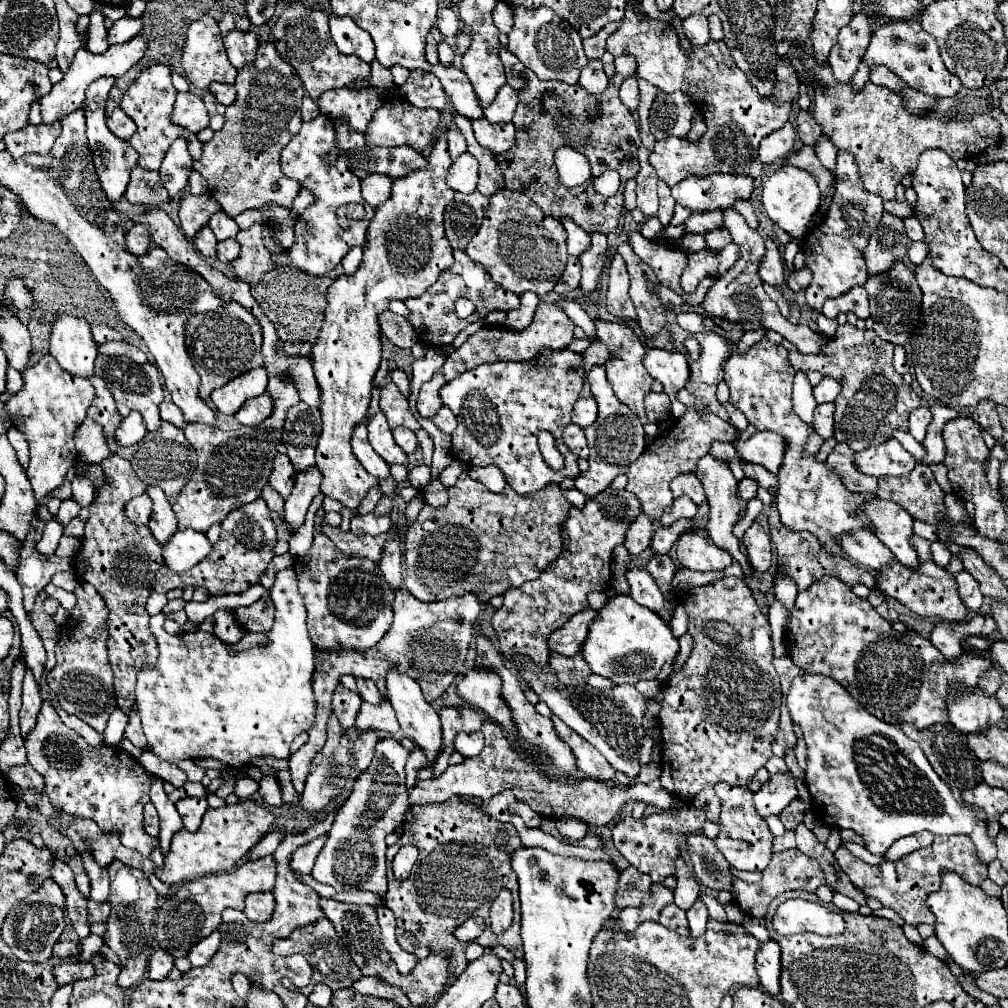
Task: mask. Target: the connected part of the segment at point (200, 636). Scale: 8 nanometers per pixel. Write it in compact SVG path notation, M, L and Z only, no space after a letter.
M293 569L277 573L271 589L275 605L275 625L269 631L269 645L251 647L241 653L231 653L225 643L213 633L191 631L181 635L169 635L163 629L165 615L151 617L149 627L159 643L159 659L153 667L145 667L137 675L137 711L141 715L143 731L147 735L151 751L169 763L183 759L219 759L229 769L245 769L247 763L261 761L265 757L289 759L291 741L307 731L315 719L315 699L311 689L313 679L313 643L305 627L305 603L297 591L297 577Z

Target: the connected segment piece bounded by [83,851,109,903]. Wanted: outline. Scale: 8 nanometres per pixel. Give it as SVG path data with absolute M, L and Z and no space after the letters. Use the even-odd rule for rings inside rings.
M89 851L83 853L83 867L85 867L85 871L87 871L89 879L91 879L91 895L89 897L95 903L105 903L107 895L109 895L109 875L107 875L107 869L99 867L93 861Z

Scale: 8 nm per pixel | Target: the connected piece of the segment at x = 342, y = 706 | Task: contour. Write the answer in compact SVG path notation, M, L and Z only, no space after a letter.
M337 685L335 693L333 693L333 715L339 719L343 729L353 727L355 717L359 713L361 707L361 697L349 689L345 689L343 685Z

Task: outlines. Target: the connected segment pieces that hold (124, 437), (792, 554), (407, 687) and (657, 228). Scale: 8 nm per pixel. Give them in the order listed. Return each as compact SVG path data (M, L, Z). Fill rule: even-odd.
M131 411L131 413L123 419L121 427L117 429L115 439L117 439L119 445L129 447L129 445L139 443L145 435L147 435L147 427L145 427L145 423L143 423L143 417L141 417L137 411Z
M771 503L771 511L769 511L769 533L771 533L771 541L775 543L777 549L777 563L781 567L781 573L791 577L797 587L809 587L813 582L819 580L823 575L831 575L841 579L847 587L853 587L855 583L863 583L869 588L876 585L876 571L871 569L862 569L855 567L849 559L837 557L837 555L827 555L827 551L823 551L819 547L819 543L815 543L813 535L807 533L795 533L787 527L781 525L781 521L777 519L777 503Z
M393 667L387 671L387 683L385 685L387 685L387 699L397 713L397 719L399 719L399 725L401 725L405 737L413 739L415 745L419 745L427 753L429 761L435 761L437 749L441 747L441 723L439 723L437 711L425 701L419 683L415 679L411 679L407 673L401 673Z
M651 217L651 219L647 219L645 223L643 223L643 227L641 227L641 235L645 233L647 235L647 239L657 239L661 233L663 233L663 225L657 221L657 217Z

